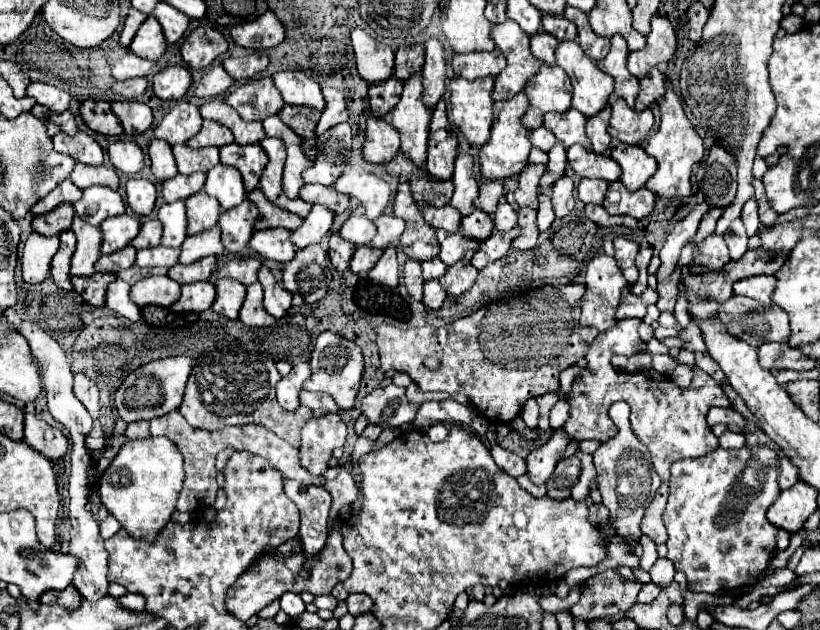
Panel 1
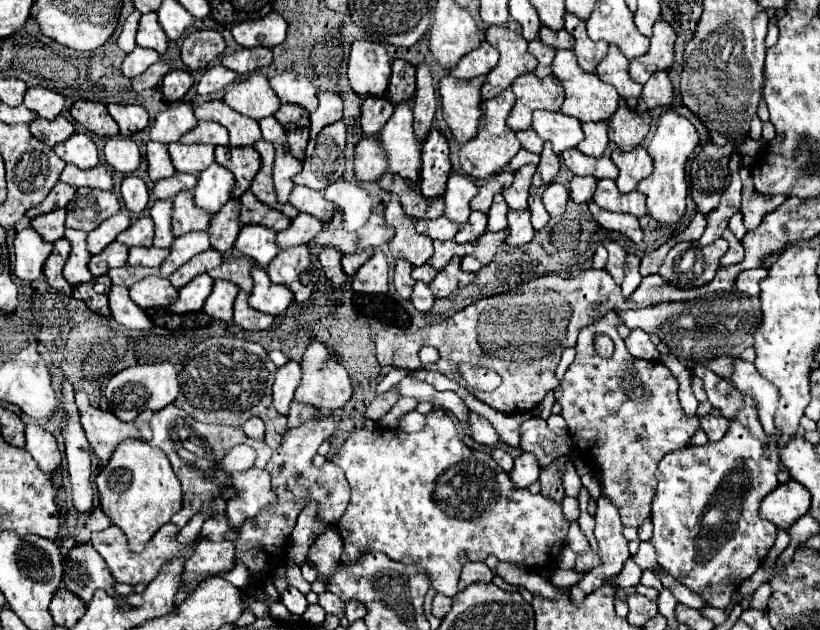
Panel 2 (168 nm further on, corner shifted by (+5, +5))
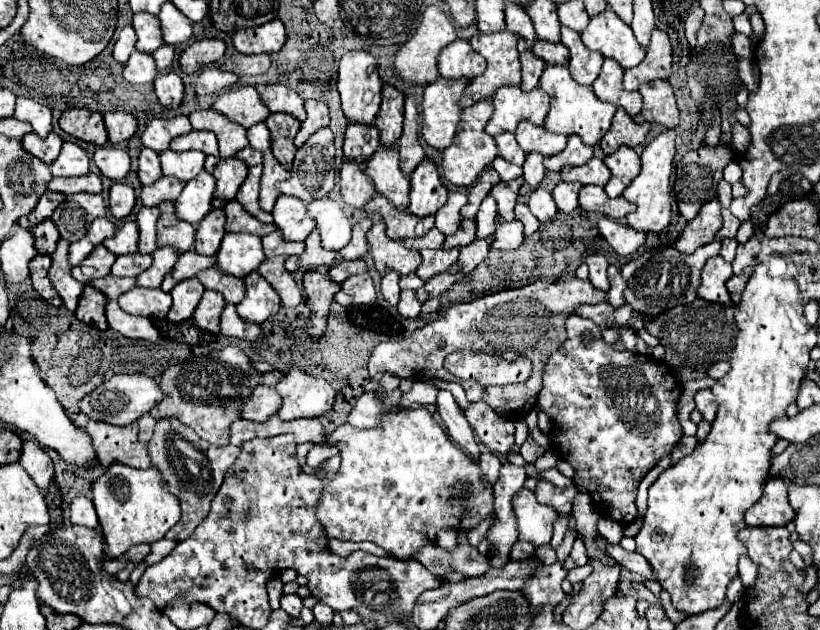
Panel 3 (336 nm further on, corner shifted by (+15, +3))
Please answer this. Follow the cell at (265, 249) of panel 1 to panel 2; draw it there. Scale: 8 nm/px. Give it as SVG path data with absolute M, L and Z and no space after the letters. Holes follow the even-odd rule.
M243 225L235 241L235 249L245 257L251 257L259 267L267 267L279 253L275 237L277 231L271 231L271 227Z

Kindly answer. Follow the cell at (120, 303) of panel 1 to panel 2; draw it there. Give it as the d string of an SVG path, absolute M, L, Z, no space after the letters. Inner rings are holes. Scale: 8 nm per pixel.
M113 285L111 287L109 307L111 307L113 319L127 329L149 329L151 327L151 321L149 321L147 313L131 301L129 289L123 287L123 285Z

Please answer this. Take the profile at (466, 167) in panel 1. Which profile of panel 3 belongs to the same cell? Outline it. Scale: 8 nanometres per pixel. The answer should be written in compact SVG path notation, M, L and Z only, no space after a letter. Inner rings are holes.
M451 191L447 203L435 213L435 219L437 219L435 227L443 235L453 235L459 229L459 223L461 223L459 211L465 203L467 203L467 195L463 191Z

